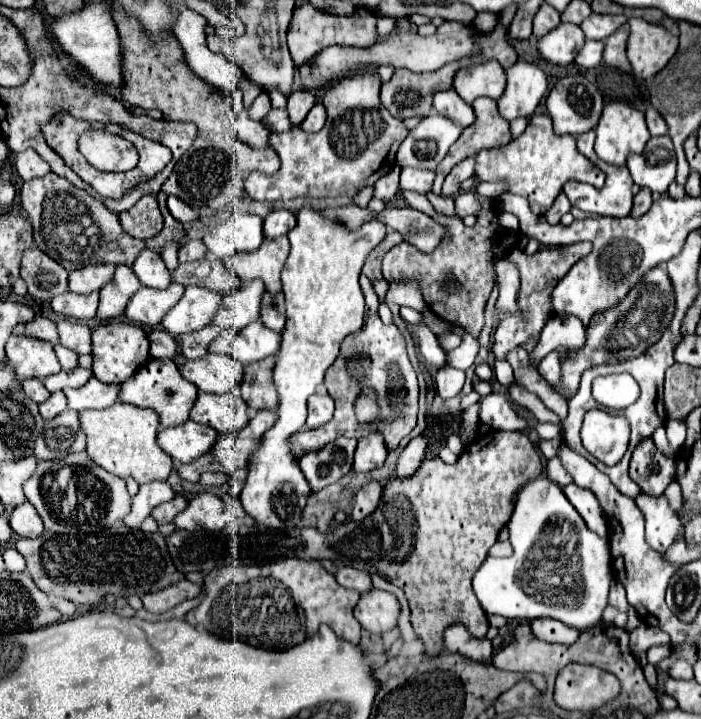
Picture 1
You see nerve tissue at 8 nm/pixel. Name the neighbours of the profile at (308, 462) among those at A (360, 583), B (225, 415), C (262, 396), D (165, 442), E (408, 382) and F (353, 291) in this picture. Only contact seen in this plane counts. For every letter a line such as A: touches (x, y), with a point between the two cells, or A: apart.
A: apart
B: apart
C: apart
D: apart
E: touches (327, 443)
F: touches (304, 475)

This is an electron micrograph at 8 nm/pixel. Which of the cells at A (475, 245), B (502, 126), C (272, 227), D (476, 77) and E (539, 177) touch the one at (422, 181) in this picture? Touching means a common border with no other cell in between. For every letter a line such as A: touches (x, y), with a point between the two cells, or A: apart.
A: apart
B: touches (433, 180)
C: apart
D: apart
E: apart

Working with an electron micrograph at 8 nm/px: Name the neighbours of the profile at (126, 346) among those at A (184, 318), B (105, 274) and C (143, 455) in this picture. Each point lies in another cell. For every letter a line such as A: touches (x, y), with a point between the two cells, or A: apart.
A: apart
B: apart
C: apart

